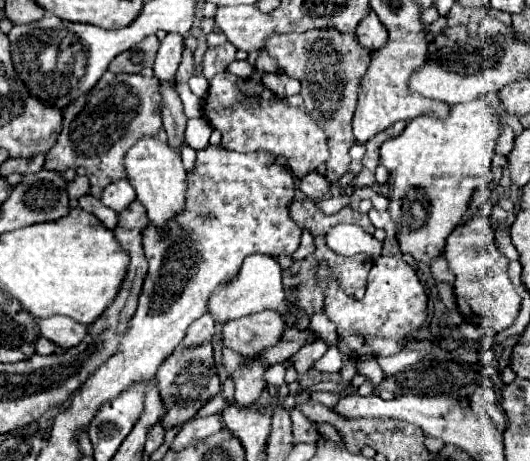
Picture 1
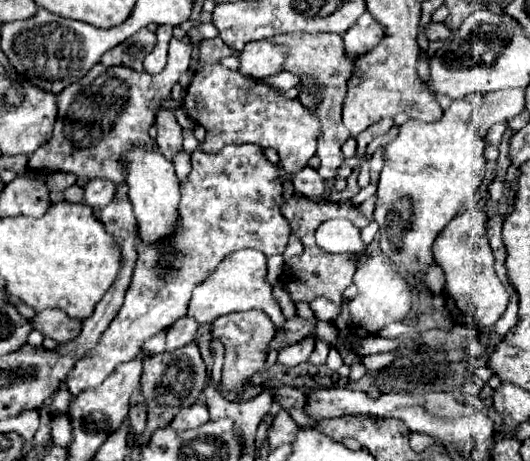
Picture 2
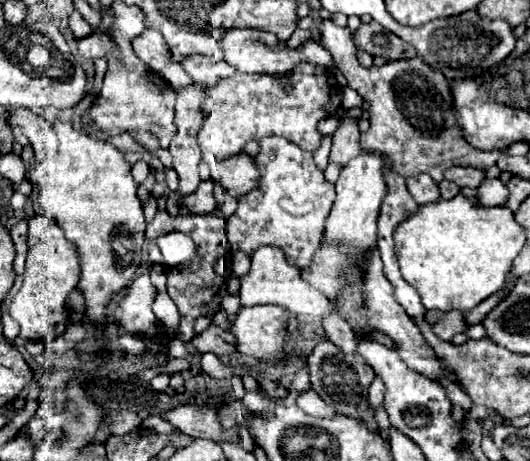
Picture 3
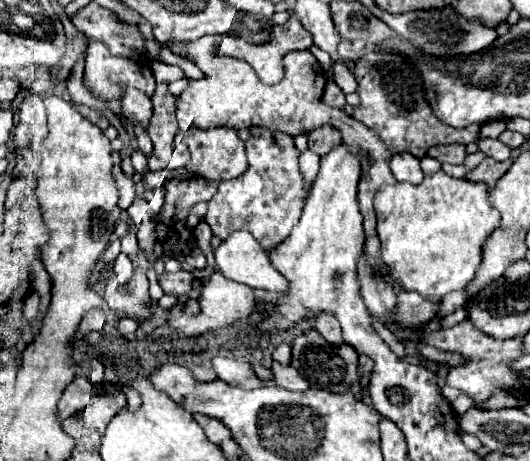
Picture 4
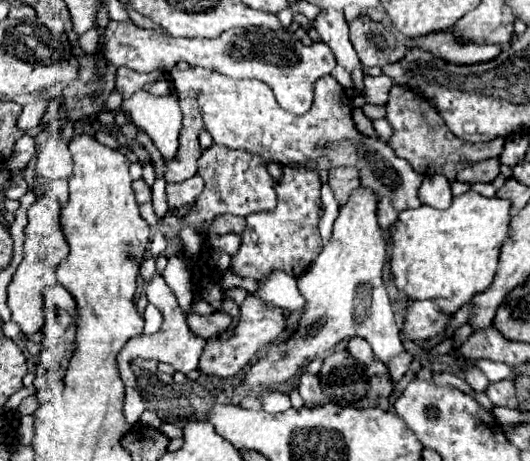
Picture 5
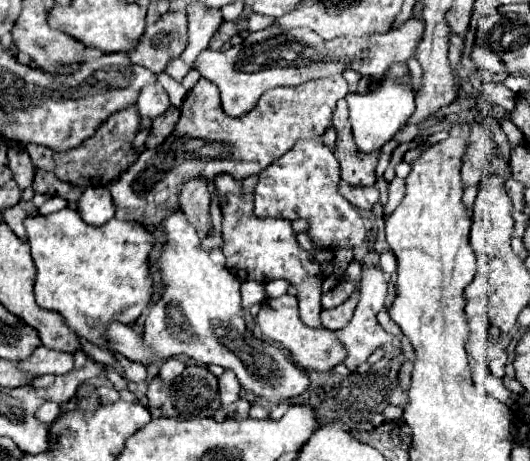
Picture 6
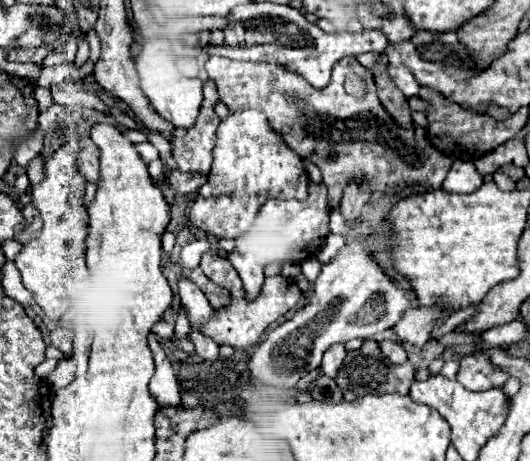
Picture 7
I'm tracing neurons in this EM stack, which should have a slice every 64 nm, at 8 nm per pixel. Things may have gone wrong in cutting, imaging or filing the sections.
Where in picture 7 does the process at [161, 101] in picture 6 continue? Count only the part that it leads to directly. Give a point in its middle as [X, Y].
[404, 78]

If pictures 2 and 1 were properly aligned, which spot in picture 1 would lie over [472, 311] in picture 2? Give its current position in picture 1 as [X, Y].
[485, 313]

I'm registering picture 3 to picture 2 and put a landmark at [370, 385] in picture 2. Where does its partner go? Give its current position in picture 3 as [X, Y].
[147, 400]

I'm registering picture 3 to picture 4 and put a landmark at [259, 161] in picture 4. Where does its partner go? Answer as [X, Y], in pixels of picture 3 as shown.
[277, 181]

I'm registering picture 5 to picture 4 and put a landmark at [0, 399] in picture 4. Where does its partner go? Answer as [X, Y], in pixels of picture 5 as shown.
[50, 420]

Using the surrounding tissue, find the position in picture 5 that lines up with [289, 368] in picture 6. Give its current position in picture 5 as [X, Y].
[249, 368]

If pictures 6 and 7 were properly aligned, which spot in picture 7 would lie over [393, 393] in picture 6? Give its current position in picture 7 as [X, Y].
[168, 376]

